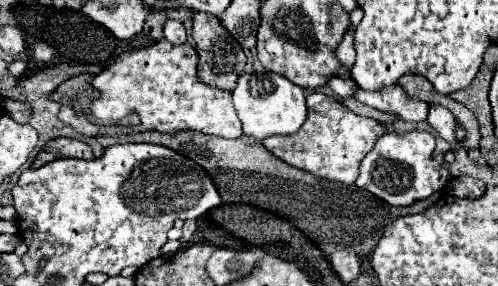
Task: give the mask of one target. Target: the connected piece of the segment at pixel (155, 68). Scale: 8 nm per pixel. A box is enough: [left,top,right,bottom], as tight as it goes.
[88,38,242,138]

